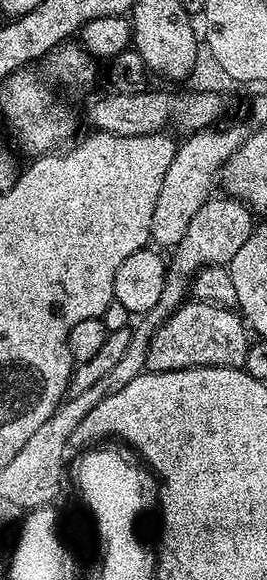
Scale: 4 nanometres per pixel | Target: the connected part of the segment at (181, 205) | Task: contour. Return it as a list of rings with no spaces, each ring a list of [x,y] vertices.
[[[243,127],[221,129],[198,130],[196,134],[188,135],[184,139],[185,143],[182,141],[178,145],[171,160],[171,168],[167,168],[167,176],[163,176],[163,188],[159,188],[159,200],[155,200],[155,213],[151,216],[149,236],[154,243],[158,242],[158,247],[172,248],[179,244],[179,240],[183,240],[195,212],[199,212],[199,208],[203,208],[203,204],[214,193],[226,160],[245,143],[247,130]]]

